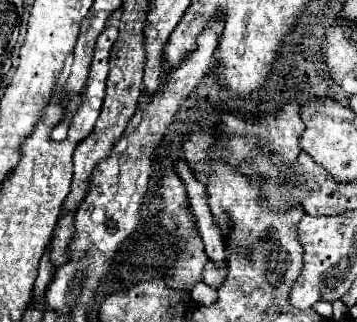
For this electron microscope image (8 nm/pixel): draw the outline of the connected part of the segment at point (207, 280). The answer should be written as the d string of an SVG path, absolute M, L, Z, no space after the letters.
M208 262L208 266L204 266L202 270L202 282L212 288L220 288L226 276L228 276L228 268L218 268L214 262Z

